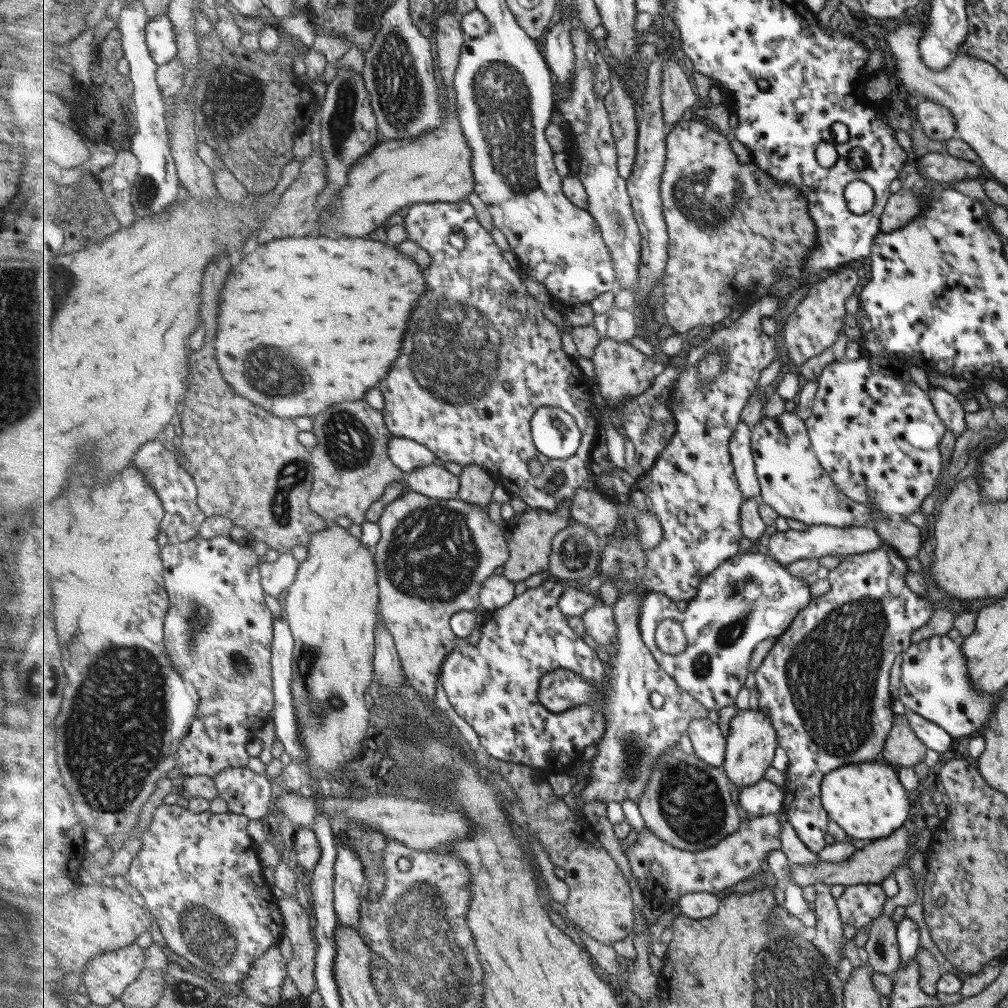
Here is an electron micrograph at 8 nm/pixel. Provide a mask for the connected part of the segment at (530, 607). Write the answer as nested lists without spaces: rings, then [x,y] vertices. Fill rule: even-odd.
[[[548,578],[543,579],[539,586],[525,590],[523,594],[517,595],[509,604],[507,604],[507,606],[489,612],[484,618],[479,642],[476,645],[469,645],[469,642],[466,640],[459,639],[457,647],[453,649],[451,655],[447,655],[445,664],[441,667],[440,672],[442,687],[450,701],[450,704],[453,706],[458,715],[461,716],[478,734],[482,750],[485,750],[490,756],[493,756],[498,760],[527,765],[535,767],[536,769],[551,768],[551,772],[553,773],[564,772],[565,774],[568,774],[568,771],[575,765],[575,763],[580,761],[583,750],[585,750],[587,746],[595,746],[598,742],[600,742],[600,739],[603,737],[606,724],[606,719],[604,718],[605,712],[603,712],[603,707],[605,707],[605,668],[603,668],[603,662],[599,660],[599,656],[597,656],[595,649],[591,648],[589,644],[585,644],[585,640],[583,640],[582,636],[579,636],[579,634],[577,634],[577,632],[575,632],[575,630],[567,624],[565,613],[561,612],[561,595],[565,593],[565,587],[567,587],[567,584],[569,585],[570,583],[565,582],[564,580],[551,582]],[[557,669],[565,669],[575,672],[575,674],[579,674],[579,676],[581,676],[583,682],[587,680],[589,685],[598,688],[598,712],[593,703],[585,704],[585,706],[577,706],[577,708],[571,708],[571,710],[565,710],[565,712],[551,712],[551,710],[545,708],[545,705],[540,700],[541,679],[543,679],[547,673],[556,671]]]

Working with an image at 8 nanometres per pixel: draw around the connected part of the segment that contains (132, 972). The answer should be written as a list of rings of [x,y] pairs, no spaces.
[[[137,943],[95,956],[81,977],[91,1002],[106,1007],[120,1000],[125,990],[141,976],[143,964],[145,954]]]

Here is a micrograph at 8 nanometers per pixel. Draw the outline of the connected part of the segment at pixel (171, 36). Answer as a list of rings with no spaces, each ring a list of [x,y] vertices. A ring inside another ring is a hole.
[[[168,13],[155,15],[148,21],[146,43],[158,66],[163,66],[178,56],[175,25],[171,23]]]

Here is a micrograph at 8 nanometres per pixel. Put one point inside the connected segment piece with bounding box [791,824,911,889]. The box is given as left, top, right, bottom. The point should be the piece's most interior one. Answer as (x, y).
(875, 862)

